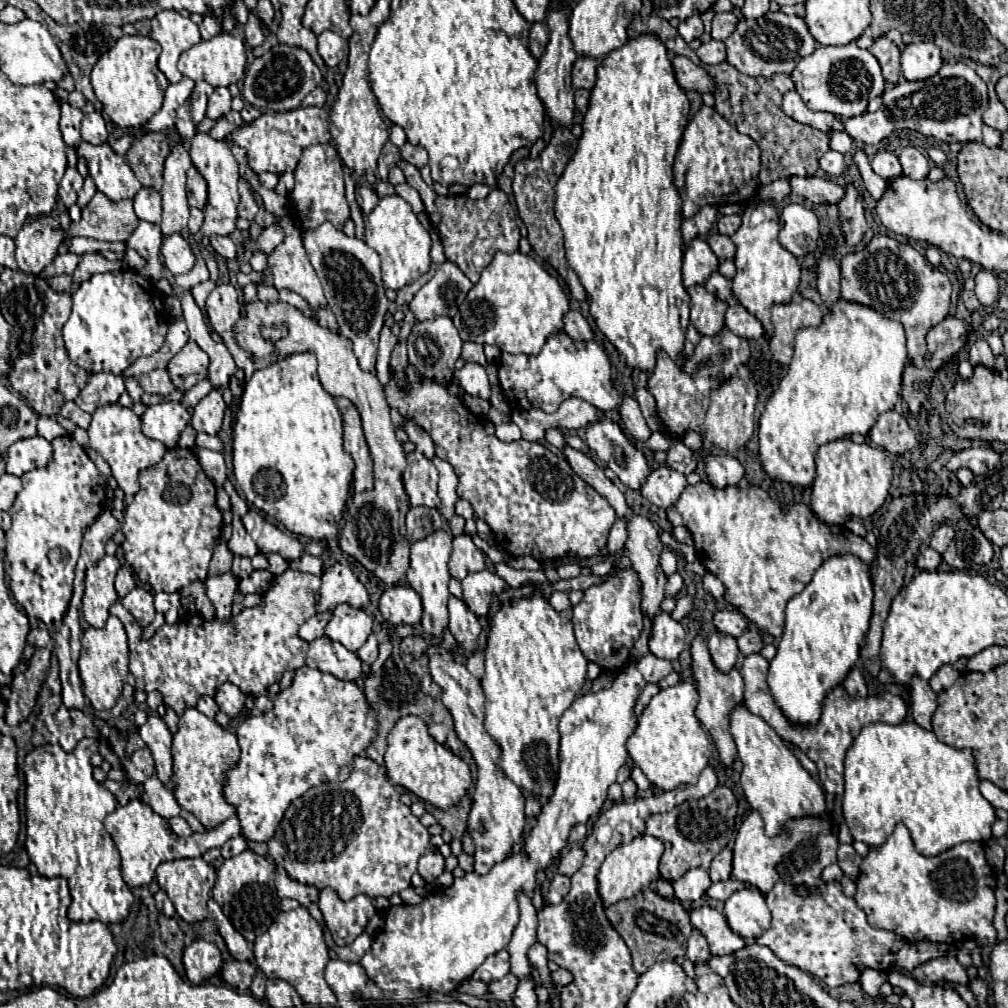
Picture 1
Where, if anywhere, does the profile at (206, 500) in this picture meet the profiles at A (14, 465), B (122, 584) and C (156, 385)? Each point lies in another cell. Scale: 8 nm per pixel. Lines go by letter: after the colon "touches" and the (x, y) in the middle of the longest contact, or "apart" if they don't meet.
A: apart
B: touches (130, 566)
C: apart

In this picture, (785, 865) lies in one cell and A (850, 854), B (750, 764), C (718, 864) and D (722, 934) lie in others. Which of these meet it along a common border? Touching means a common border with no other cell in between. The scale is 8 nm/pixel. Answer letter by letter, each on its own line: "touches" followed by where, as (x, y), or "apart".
A: touches (836, 852)
B: touches (784, 823)
C: touches (732, 861)
D: apart

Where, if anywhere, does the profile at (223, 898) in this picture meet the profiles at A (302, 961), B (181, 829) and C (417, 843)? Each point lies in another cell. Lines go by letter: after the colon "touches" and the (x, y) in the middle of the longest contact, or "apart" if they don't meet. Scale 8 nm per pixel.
A: touches (267, 928)
B: apart
C: touches (270, 861)

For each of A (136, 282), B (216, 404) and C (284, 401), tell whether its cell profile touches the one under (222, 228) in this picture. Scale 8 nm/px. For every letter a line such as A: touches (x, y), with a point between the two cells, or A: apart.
A: apart
B: apart
C: apart

